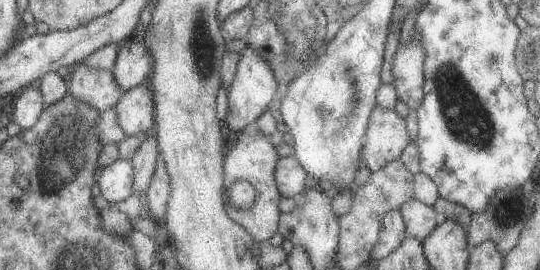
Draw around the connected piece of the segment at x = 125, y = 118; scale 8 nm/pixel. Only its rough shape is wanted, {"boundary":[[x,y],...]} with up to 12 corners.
{"boundary":[[132,87],[114,105],[126,137],[154,125],[152,93]]}

